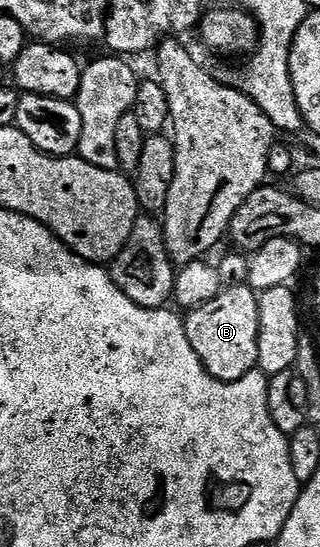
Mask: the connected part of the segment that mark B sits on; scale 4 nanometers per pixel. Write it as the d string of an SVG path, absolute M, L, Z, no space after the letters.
M249 285L234 287L231 291L223 290L214 300L210 300L200 307L191 310L184 319L186 332L196 349L196 353L202 358L202 363L210 372L226 383L235 383L237 379L243 379L251 371L258 367L260 357L260 345L258 338L261 333L261 311L259 292Z

